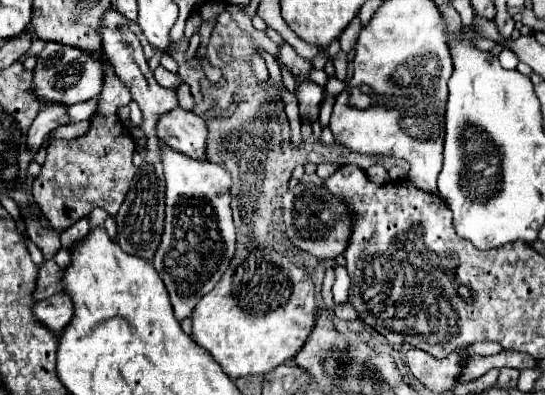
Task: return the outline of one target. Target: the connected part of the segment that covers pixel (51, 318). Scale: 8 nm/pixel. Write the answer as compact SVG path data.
M58 293L44 301L38 301L34 307L34 315L48 329L60 333L70 323L70 317L74 315L74 303L70 301L70 297L66 297L66 293Z

